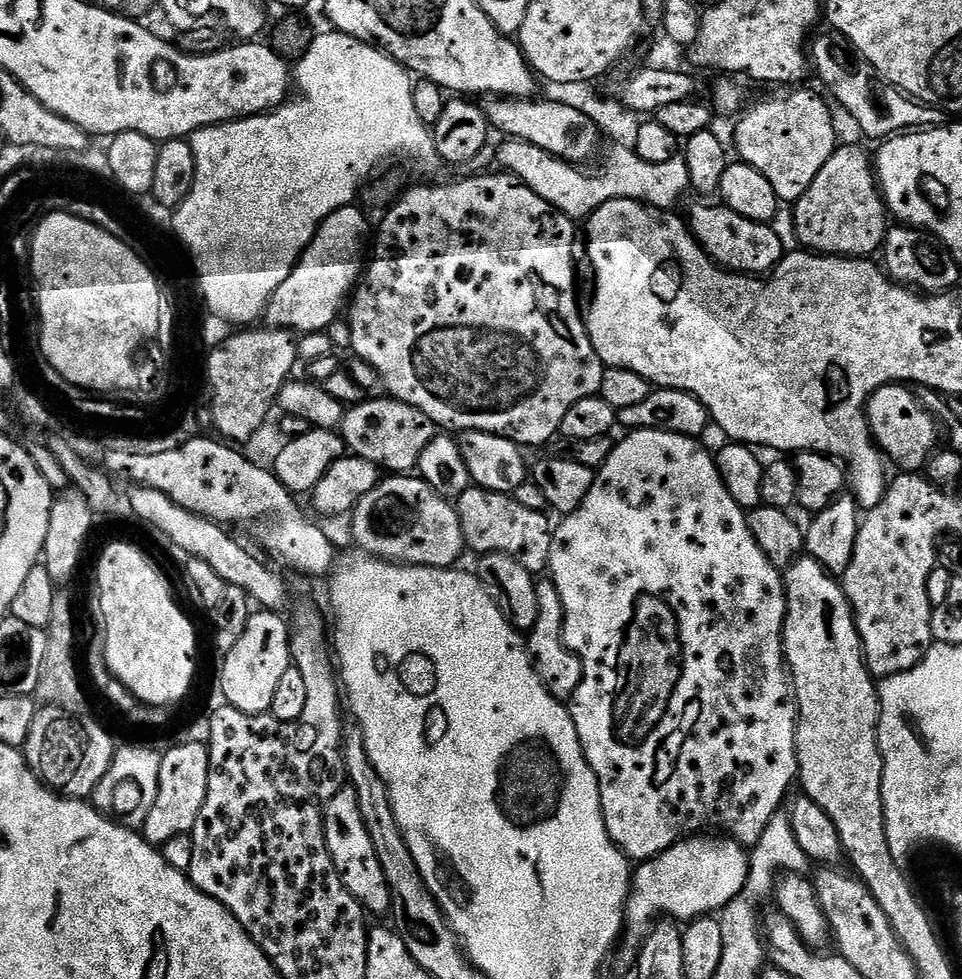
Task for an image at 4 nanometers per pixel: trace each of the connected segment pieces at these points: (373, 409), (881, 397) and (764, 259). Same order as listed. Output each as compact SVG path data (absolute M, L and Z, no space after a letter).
M391 398L351 405L345 411L338 431L351 455L376 465L388 474L411 473L420 463L422 450L426 450L428 443L438 434L436 423L426 418L422 410Z
M900 382L882 386L868 399L867 414L872 439L891 463L893 460L900 470L908 474L915 473L927 465L929 456L937 447L938 425L936 418L924 409L919 395L911 387Z
M723 203L696 204L692 208L690 227L692 235L705 252L722 268L741 274L768 274L784 259L786 247L771 223L763 224L750 218L742 218L734 210L725 208Z

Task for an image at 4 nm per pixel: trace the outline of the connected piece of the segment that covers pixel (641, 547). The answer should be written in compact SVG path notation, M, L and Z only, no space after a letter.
M638 428L629 431L625 436L628 437L621 444L619 441L613 447L610 458L606 458L604 465L596 472L596 480L590 486L590 494L586 494L582 506L578 506L578 510L567 513L561 519L564 521L555 525L552 534L547 571L550 573L551 582L556 588L560 605L564 611L564 646L580 659L580 665L584 668L582 682L578 686L578 690L574 690L571 701L567 705L568 713L572 716L574 730L578 730L578 738L584 751L584 757L588 759L588 764L594 770L594 774L600 783L600 801L602 802L602 814L606 822L606 830L612 841L616 843L617 848L628 857L629 861L652 860L658 854L665 852L670 846L677 844L679 840L703 833L705 830L723 834L725 837L735 840L737 844L741 844L746 850L751 850L760 841L762 834L766 834L766 826L770 822L770 818L774 818L781 811L782 805L789 795L788 787L794 784L798 776L796 767L796 705L790 699L790 677L784 662L784 619L786 618L784 578L781 569L775 568L766 558L766 554L762 554L758 542L754 542L754 538L748 529L748 518L745 509L740 508L738 502L734 502L734 498L730 498L730 490L726 490L726 486L722 482L715 455L711 451L708 453L700 445L701 441L699 439L683 436L677 432L667 432L661 428Z

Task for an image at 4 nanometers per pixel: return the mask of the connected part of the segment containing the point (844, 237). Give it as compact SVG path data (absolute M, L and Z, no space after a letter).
M856 144L837 147L826 166L818 170L818 178L810 182L810 190L795 201L794 208L796 236L805 249L849 258L872 258L883 249L884 236L890 227L888 205L876 182L873 157Z

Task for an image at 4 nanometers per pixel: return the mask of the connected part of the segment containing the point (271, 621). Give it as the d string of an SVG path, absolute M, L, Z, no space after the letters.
M267 610L251 613L242 638L235 643L228 656L223 657L220 668L220 692L233 708L251 716L267 713L274 702L274 689L282 674L293 667L292 646L290 643L290 624L283 615Z

